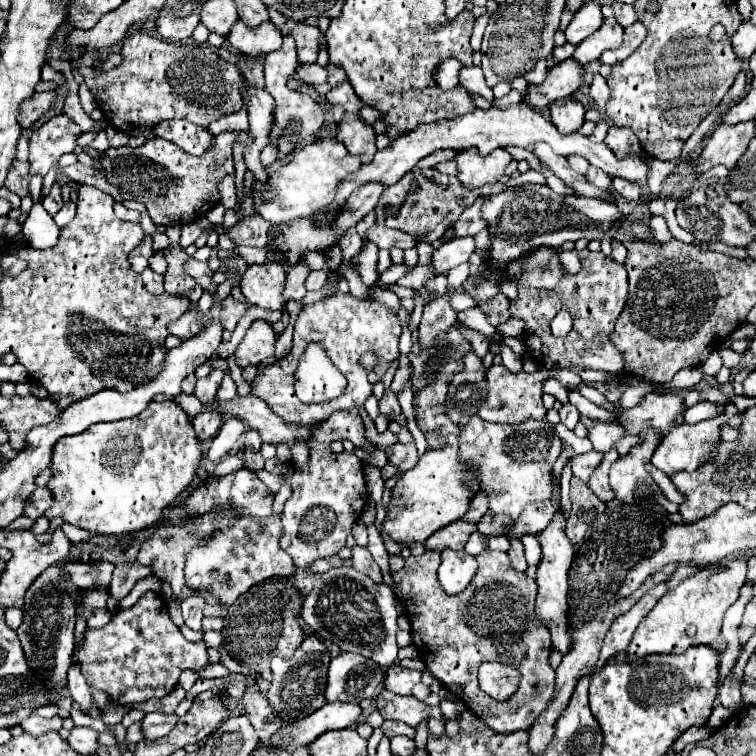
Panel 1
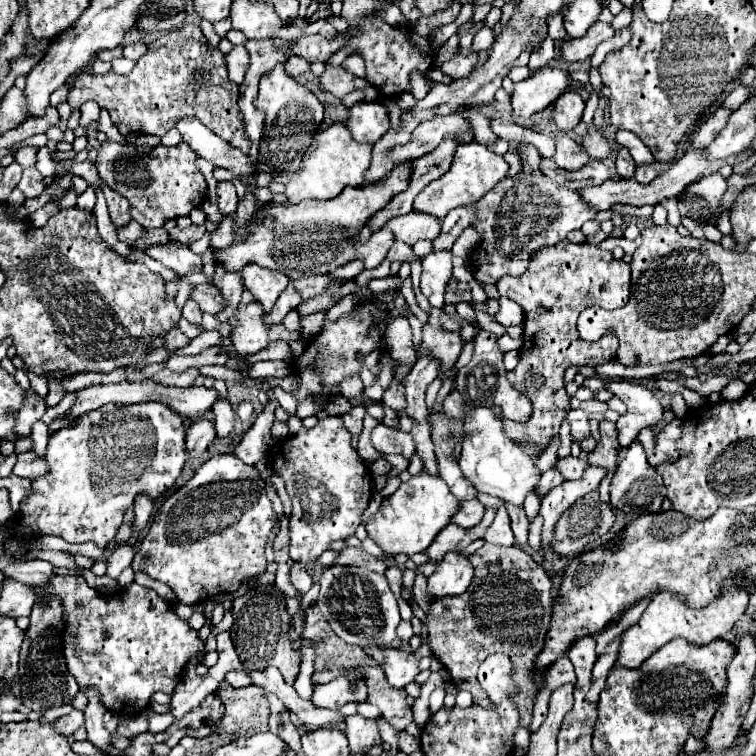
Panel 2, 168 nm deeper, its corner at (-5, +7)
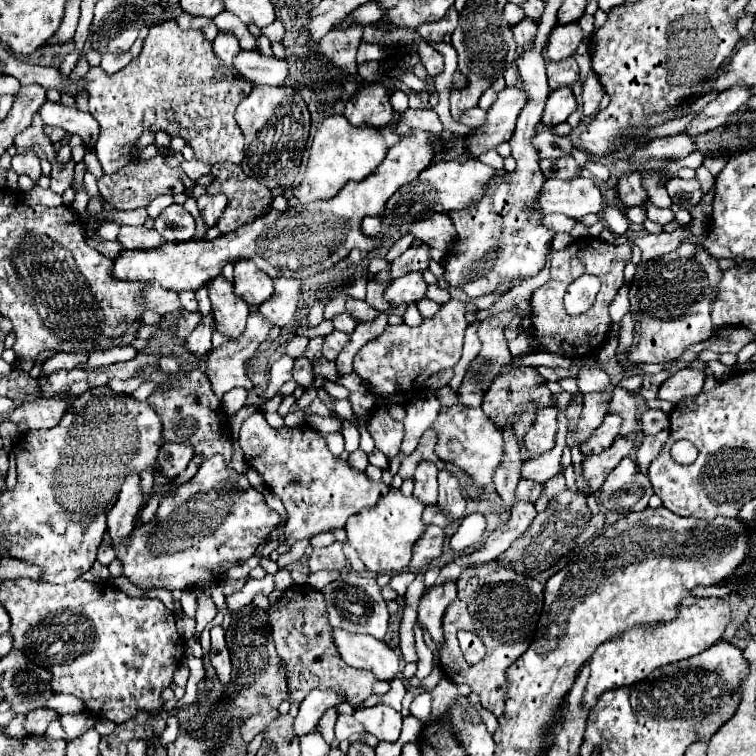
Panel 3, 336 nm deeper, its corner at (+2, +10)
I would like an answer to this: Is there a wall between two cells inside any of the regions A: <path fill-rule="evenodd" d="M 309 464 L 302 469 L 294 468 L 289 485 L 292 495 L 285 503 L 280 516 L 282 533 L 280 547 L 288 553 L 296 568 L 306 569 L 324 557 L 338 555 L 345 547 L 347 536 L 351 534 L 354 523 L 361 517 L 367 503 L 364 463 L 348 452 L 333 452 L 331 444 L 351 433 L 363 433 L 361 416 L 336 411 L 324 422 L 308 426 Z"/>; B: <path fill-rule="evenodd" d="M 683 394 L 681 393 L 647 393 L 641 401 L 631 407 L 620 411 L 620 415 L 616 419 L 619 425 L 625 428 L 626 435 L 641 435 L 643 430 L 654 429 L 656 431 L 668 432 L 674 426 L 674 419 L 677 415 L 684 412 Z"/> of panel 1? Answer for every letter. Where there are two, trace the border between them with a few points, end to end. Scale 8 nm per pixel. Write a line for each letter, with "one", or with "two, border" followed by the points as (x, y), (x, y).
A: one
B: one

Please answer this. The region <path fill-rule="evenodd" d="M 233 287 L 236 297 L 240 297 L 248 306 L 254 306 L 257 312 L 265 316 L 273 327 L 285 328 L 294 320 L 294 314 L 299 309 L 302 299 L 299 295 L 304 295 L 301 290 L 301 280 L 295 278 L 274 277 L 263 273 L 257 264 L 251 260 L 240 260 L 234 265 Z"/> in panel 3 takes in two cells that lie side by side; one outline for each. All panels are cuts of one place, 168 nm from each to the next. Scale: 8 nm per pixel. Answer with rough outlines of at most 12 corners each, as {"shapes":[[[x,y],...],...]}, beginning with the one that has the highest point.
{"shapes":[[[251,260],[234,265],[236,297],[258,308],[274,292],[273,278]],[[274,277],[273,295],[258,307],[273,327],[285,328],[304,295],[302,281]]]}

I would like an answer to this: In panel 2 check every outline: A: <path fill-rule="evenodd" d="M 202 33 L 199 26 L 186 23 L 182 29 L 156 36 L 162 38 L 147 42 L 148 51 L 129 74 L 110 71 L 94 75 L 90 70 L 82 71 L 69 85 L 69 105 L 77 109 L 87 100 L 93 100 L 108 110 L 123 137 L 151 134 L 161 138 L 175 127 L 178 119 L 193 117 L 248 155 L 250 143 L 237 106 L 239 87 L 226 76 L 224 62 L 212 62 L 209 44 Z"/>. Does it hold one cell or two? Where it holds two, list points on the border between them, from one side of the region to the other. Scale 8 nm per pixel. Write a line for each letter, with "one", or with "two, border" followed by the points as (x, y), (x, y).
A: one

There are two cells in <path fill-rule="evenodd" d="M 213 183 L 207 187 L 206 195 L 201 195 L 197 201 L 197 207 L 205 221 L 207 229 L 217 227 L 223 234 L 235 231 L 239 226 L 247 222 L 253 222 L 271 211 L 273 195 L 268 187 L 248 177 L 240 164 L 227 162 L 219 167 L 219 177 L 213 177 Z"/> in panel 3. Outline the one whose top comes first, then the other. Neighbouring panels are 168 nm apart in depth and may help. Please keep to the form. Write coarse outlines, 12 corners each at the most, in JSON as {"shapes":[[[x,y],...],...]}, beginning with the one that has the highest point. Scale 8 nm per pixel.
{"shapes":[[[227,162],[206,196],[227,196],[217,228],[235,231],[271,211],[268,187]],[[222,194],[201,195],[197,207],[207,229],[217,226],[227,205]]]}

